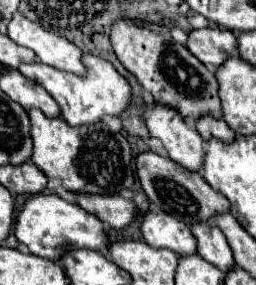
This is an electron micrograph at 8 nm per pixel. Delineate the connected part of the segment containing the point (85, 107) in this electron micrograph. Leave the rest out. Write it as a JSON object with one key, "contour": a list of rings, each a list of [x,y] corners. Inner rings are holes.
{"contour":[[[83,55],[83,63],[87,69],[87,75],[75,75],[67,71],[59,71],[55,67],[49,67],[45,63],[21,63],[17,69],[31,81],[39,83],[47,89],[47,93],[57,101],[61,109],[61,117],[69,125],[89,125],[95,121],[101,121],[103,115],[121,115],[129,101],[131,101],[131,87],[129,83],[115,71],[115,67],[95,55]]]}

